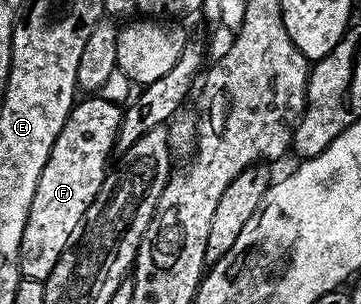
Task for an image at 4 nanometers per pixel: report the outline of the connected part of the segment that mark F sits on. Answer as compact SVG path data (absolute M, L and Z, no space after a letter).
M100 97L79 98L75 102L74 108L68 113L68 117L64 121L64 129L60 129L60 133L52 145L52 153L48 153L48 165L44 165L44 173L40 173L40 181L36 181L36 194L32 196L32 209L28 209L28 225L24 225L24 241L20 241L20 269L22 270L23 279L40 279L44 281L50 276L52 269L56 269L56 261L60 261L60 257L66 252L66 248L70 246L72 240L75 238L76 232L83 226L86 210L94 204L94 199L98 196L102 188L102 182L106 180L108 174L106 162L109 161L110 155L113 156L115 154L114 142L120 129L122 113L123 108L119 104L112 101L104 101Z

